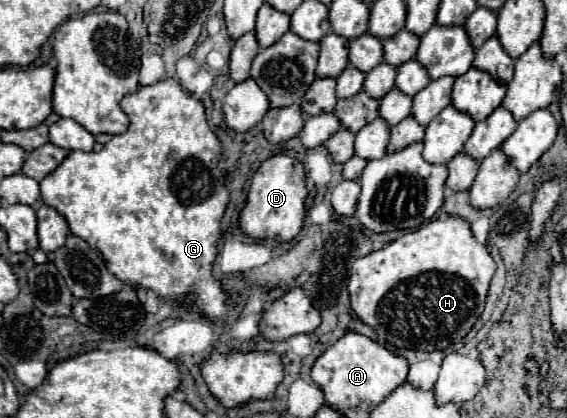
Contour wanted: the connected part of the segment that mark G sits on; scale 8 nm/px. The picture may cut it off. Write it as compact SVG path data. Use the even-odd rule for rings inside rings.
M162 79L126 95L120 107L130 119L128 129L114 135L100 151L70 151L64 163L40 181L40 199L66 219L72 235L102 253L108 271L120 281L152 289L164 299L194 295L194 307L220 323L228 311L228 297L212 277L212 263L228 189L224 187L224 173L218 169L220 141L206 123L204 105L182 91L178 81Z

